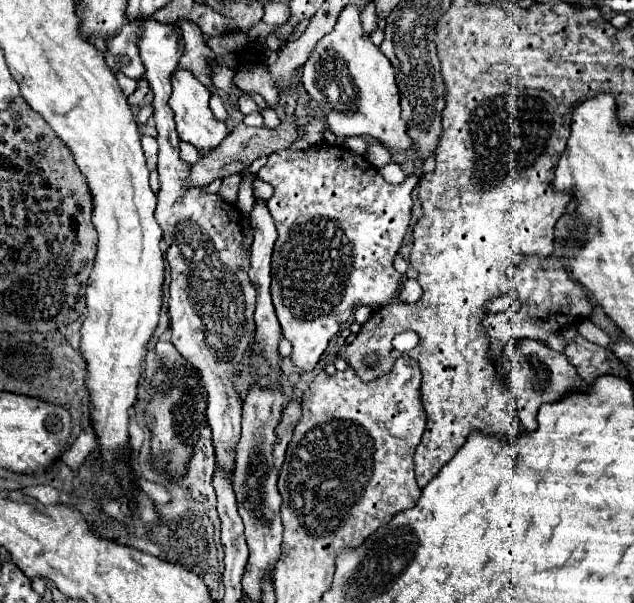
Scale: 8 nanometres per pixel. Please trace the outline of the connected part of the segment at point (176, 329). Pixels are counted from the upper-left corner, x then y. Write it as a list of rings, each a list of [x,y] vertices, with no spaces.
[[[153,18],[141,20],[141,36],[137,38],[141,60],[147,68],[145,78],[153,90],[153,118],[157,122],[159,142],[159,192],[155,220],[163,230],[167,244],[165,258],[171,268],[171,342],[179,354],[193,364],[209,394],[207,420],[213,430],[215,460],[233,478],[235,446],[241,436],[241,400],[233,388],[233,370],[255,336],[255,288],[247,276],[249,256],[241,248],[241,214],[217,194],[203,194],[201,188],[185,190],[189,164],[179,158],[179,136],[173,124],[173,110],[167,100],[171,96],[169,76],[183,54],[181,32],[175,26],[157,26]]]

